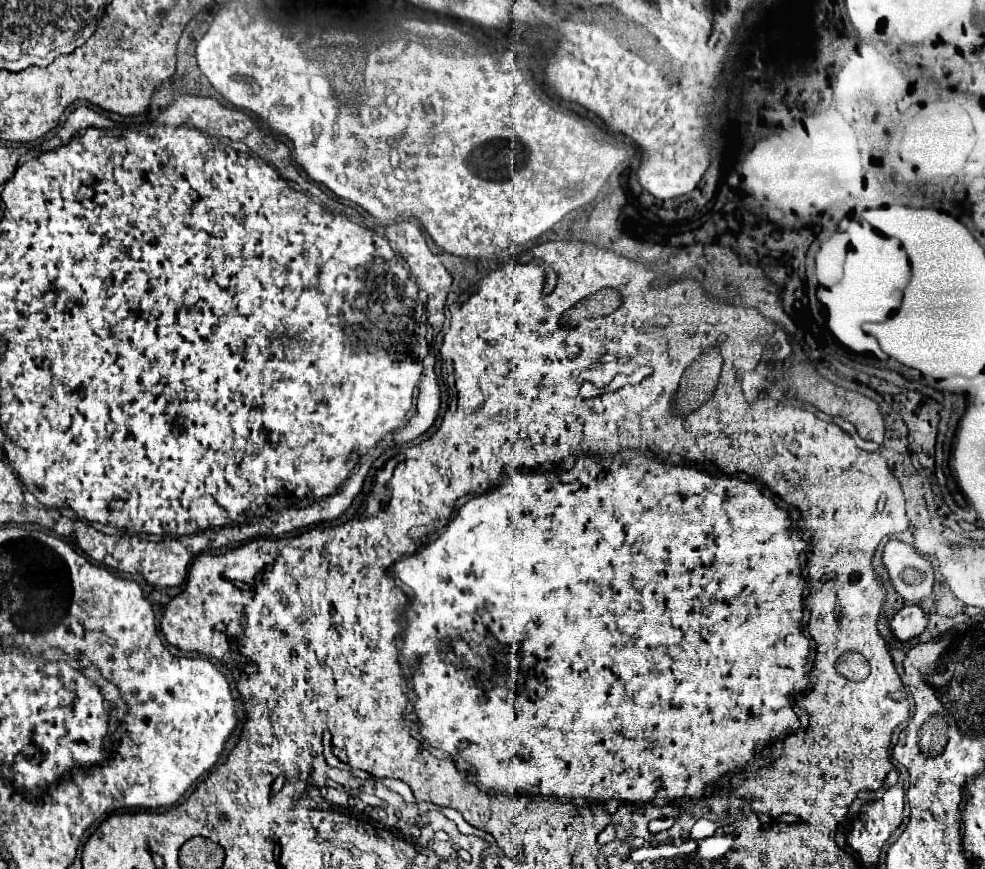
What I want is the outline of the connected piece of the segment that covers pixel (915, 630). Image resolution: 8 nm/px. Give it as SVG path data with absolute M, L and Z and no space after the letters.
M910 605L894 615L890 627L900 641L910 641L912 637L918 637L928 627L928 615L918 605Z

